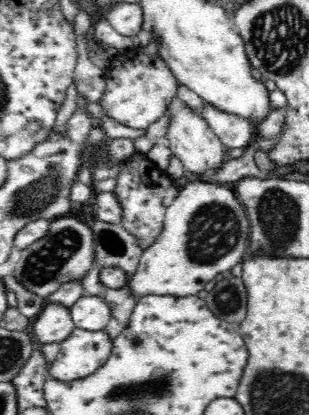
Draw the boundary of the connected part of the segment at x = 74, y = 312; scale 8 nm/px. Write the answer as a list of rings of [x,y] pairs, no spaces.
[[[85,294],[69,309],[77,328],[89,331],[101,331],[110,319],[110,308],[99,296]]]

